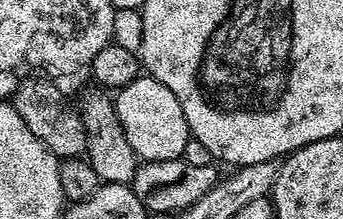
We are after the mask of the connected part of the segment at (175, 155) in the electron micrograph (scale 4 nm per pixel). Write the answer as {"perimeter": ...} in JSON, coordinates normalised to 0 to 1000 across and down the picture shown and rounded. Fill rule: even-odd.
{"perimeter":[[[408,342],[385,379],[373,379],[359,406],[341,411],[329,447],[332,502],[362,580],[362,616],[385,671],[385,689],[399,699],[414,735],[513,735],[528,721],[536,671],[560,639],[548,543],[536,543],[536,502],[525,489],[525,452],[478,397],[458,361],[434,342]]]}

